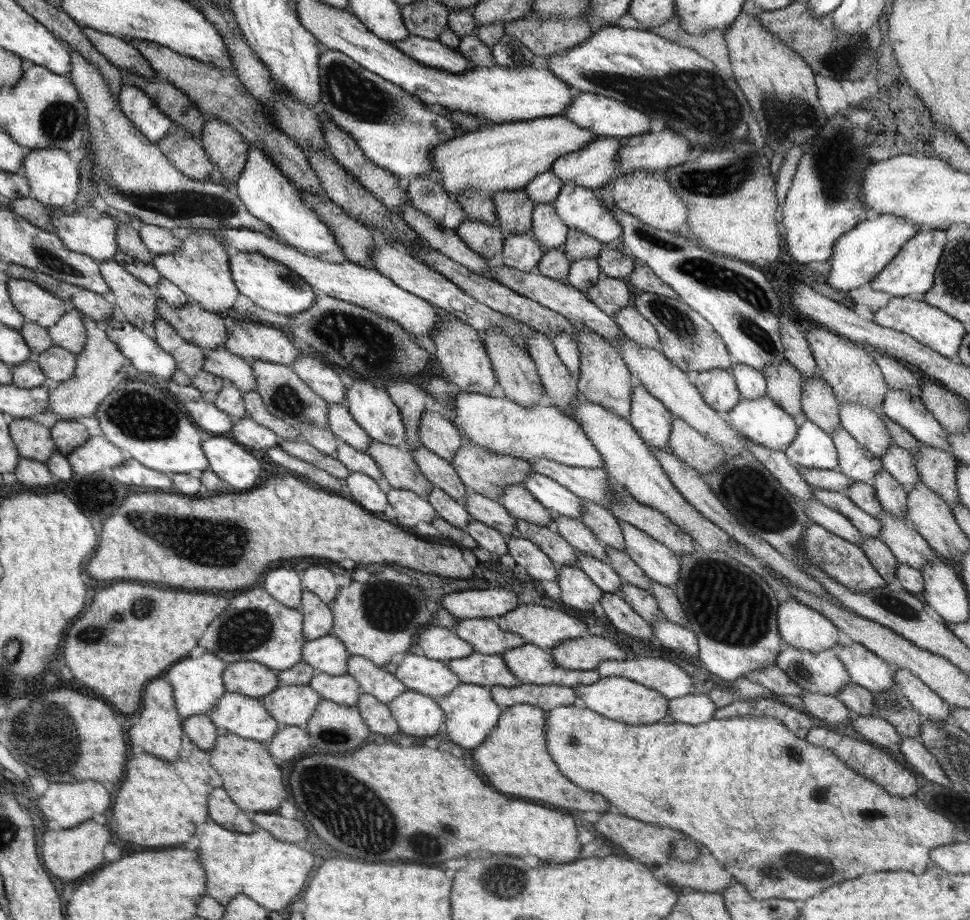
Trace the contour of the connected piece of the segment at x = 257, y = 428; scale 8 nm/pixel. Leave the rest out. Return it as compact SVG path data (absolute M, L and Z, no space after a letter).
M246 416L237 419L230 434L230 439L247 446L249 449L264 450L279 446L281 438L273 430L268 430L266 426L260 426L255 419Z

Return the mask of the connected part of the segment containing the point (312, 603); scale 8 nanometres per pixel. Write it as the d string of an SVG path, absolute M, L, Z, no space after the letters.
M305 593L299 610L305 615L303 634L307 641L326 637L334 628L334 611L320 599L320 596Z

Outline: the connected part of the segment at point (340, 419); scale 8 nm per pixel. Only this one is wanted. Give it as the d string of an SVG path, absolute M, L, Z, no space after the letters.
M344 403L329 404L329 406L330 425L328 429L337 436L338 440L342 440L356 450L365 452L372 440L352 418L348 407Z

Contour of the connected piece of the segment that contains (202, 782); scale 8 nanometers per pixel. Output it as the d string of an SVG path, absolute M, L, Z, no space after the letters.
M186 736L176 762L158 760L153 754L132 756L128 778L120 784L116 802L112 804L112 818L118 824L116 836L124 842L150 848L184 844L196 830L196 824L208 818L208 794L212 788L222 786L223 777L210 758L209 751L202 750Z

